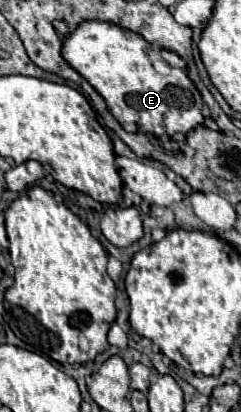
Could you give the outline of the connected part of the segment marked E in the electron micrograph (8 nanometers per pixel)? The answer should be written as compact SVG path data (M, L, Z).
M83 21L65 39L61 55L97 89L105 99L107 109L129 133L141 131L157 137L173 136L175 133L189 133L203 123L203 103L193 81L179 67L173 67L169 75L157 73L153 63L159 59L159 51L139 33L105 21Z

